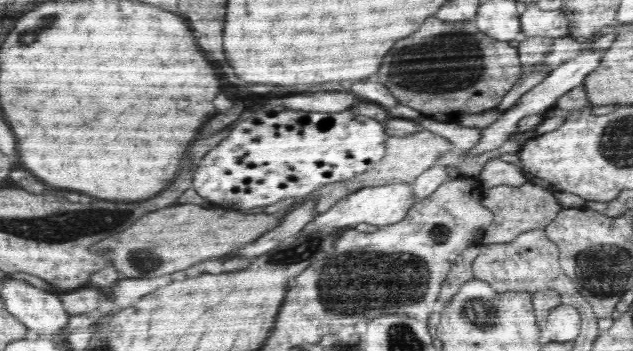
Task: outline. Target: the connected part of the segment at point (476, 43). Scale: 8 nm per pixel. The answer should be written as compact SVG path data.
M429 17L419 31L415 31L411 37L399 39L395 47L387 53L391 57L391 63L387 67L387 57L383 61L383 77L377 77L379 83L383 83L401 105L407 105L411 109L421 111L423 115L433 117L435 121L451 123L457 122L464 115L471 113L483 113L496 108L503 96L519 81L521 77L521 63L517 49L509 43L503 43L493 37L487 37L485 33L475 29L473 21L461 21L461 23L447 23L439 21L435 17Z

